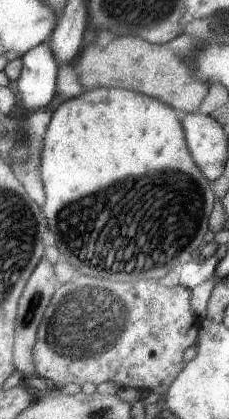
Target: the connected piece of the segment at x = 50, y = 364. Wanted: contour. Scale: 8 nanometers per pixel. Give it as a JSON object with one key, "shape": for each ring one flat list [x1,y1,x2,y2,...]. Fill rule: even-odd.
{"shape":[[78,277,74,281,68,281,60,285,50,296,49,302,43,311,42,319,37,325,35,333,35,342,32,348,32,361,35,374,51,381,60,389,68,383,78,383,82,386,86,382,93,383,95,386,103,381,114,381,119,387,133,387,143,394,153,391,156,395,164,395,172,383,172,380,182,371,184,364,182,362,182,351,189,345,195,343,198,331,198,319,191,310,189,299,191,298,190,289,183,286,164,287,159,279,144,279,138,283,110,283,104,279,94,279,94,277]]}

